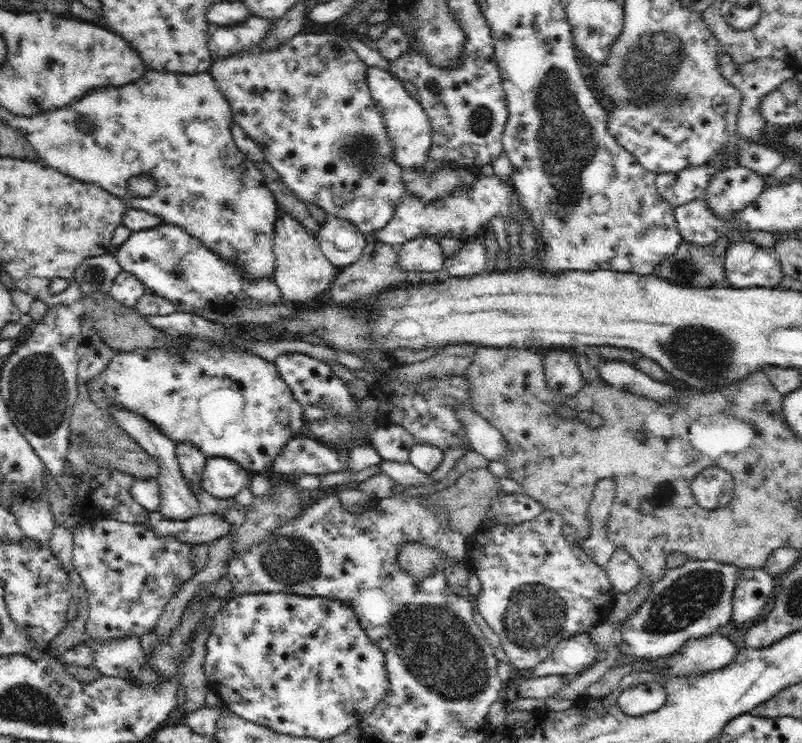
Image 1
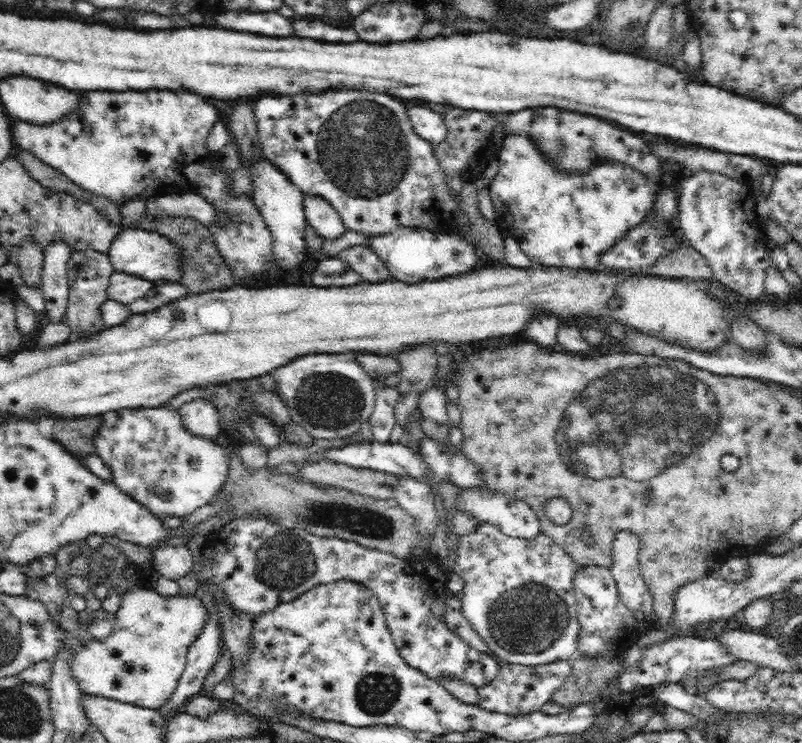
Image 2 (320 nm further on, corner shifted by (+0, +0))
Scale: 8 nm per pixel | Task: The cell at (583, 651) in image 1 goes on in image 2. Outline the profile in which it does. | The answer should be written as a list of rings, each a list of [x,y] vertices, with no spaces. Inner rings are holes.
[[[556,660],[548,664],[526,666],[501,661],[496,678],[488,686],[477,689],[477,705],[489,712],[508,714],[511,716],[528,715],[541,709],[551,701],[571,674],[571,661]]]

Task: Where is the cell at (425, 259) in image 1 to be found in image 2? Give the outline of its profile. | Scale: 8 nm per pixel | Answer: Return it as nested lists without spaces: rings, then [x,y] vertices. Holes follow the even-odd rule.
[[[356,245],[339,252],[339,258],[356,270],[362,281],[384,282],[392,280],[390,271],[369,245]]]

